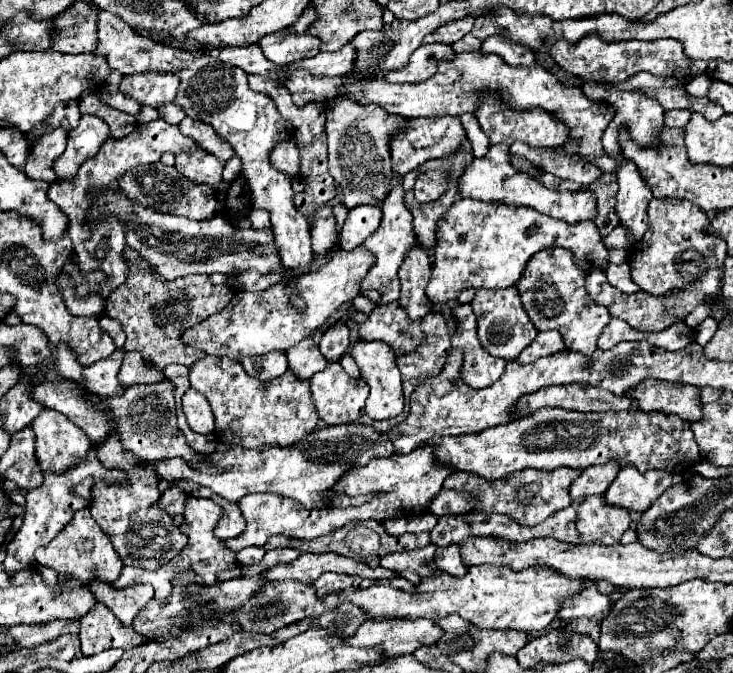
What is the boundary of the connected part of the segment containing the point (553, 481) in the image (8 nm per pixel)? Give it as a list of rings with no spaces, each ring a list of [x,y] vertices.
[[[559,467],[559,469],[553,469],[553,471],[523,469],[523,471],[515,471],[507,477],[487,481],[487,479],[477,477],[477,475],[469,475],[469,473],[459,471],[459,473],[453,473],[443,483],[443,487],[473,493],[475,499],[477,499],[477,507],[473,509],[473,513],[479,513],[479,511],[503,513],[503,515],[511,515],[513,519],[517,519],[525,527],[533,527],[533,525],[545,521],[549,515],[553,515],[553,513],[571,505],[569,487],[571,487],[573,479],[579,477],[579,475],[581,475],[581,469],[571,469],[571,467]]]

